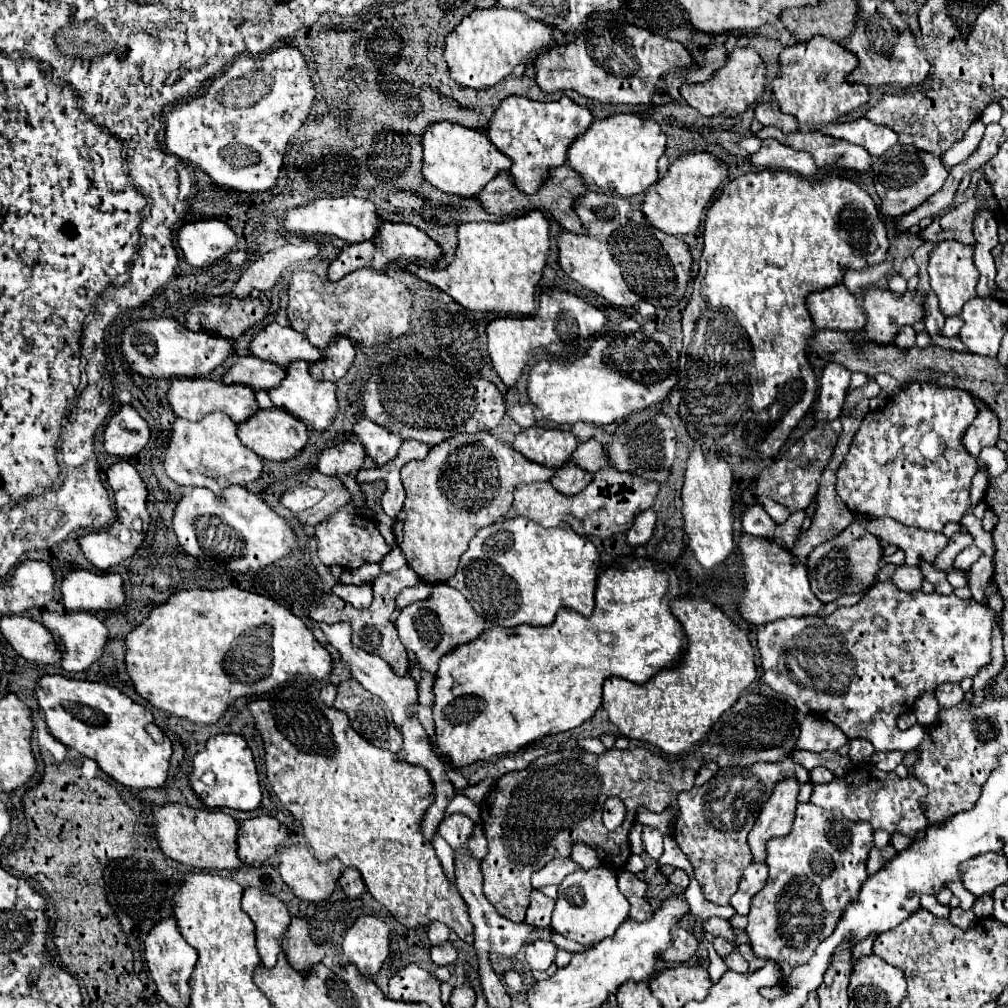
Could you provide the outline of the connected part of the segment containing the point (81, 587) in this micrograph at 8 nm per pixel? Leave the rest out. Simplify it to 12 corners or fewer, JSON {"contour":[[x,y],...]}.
{"contour":[[68,571],[68,611],[108,611],[124,603],[116,573]]}

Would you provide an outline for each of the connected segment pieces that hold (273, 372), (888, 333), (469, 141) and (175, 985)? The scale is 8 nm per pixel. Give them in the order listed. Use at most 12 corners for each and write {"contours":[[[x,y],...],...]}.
{"contours":[[[254,355],[240,357],[224,375],[226,385],[252,389],[280,385],[286,371]],[[864,289],[868,343],[890,345],[924,319],[922,293]],[[450,121],[420,137],[422,177],[474,197],[510,161]],[[174,917],[144,941],[150,977],[172,1007],[190,999],[196,951]]]}

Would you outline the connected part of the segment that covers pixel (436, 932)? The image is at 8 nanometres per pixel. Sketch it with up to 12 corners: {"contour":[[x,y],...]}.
{"contour":[[432,921],[427,934],[432,945],[449,940],[449,928]]}

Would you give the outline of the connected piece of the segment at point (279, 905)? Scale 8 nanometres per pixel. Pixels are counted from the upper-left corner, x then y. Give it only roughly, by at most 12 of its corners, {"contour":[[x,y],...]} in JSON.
{"contour":[[244,887],[262,965],[272,969],[290,925],[286,903]]}

